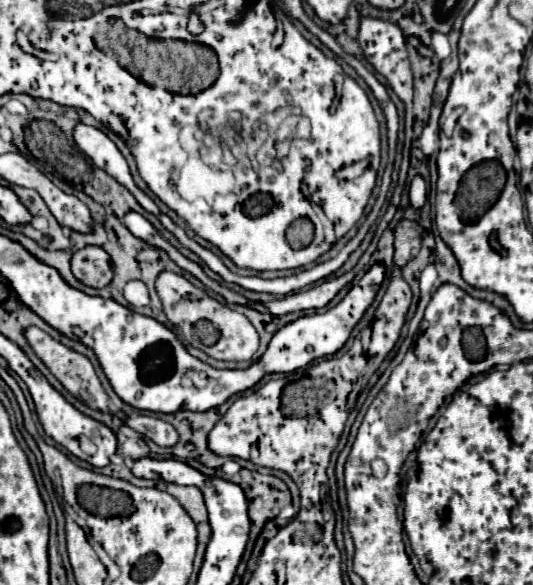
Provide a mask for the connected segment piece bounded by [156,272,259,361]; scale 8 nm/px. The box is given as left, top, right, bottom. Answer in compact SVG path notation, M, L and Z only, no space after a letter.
M162 272L156 278L156 292L162 300L164 314L182 332L184 340L208 356L224 361L251 360L259 347L259 335L244 314L230 310L226 304L210 298L204 290L192 286L184 276Z

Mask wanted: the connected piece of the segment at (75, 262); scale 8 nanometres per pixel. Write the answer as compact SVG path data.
M86 246L72 256L72 274L86 286L104 288L112 282L110 256L100 246Z

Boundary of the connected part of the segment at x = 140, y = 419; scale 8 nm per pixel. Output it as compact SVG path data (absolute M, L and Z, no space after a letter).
M146 413L127 417L126 426L130 426L132 430L140 432L146 438L150 438L158 446L174 446L178 442L178 432L172 424L158 420L158 418Z

